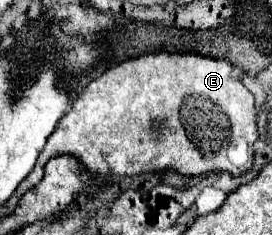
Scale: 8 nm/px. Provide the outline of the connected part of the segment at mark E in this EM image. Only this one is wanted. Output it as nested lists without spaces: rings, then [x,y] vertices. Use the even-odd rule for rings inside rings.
[[[176,53],[142,55],[106,69],[84,87],[72,109],[58,121],[36,161],[34,171],[18,185],[18,191],[28,191],[34,187],[44,175],[46,161],[58,155],[72,155],[94,177],[136,177],[146,171],[178,171],[182,175],[228,171],[238,177],[252,167],[252,145],[256,139],[254,97],[240,83],[240,71],[236,71],[236,67],[228,61]]]

